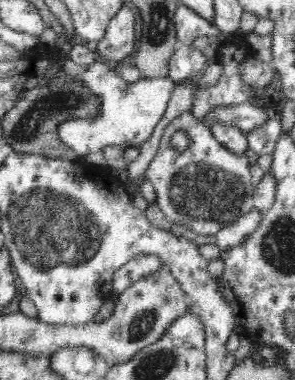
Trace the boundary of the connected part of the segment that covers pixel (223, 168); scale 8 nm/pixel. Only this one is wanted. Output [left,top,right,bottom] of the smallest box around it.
[145,103,254,235]

